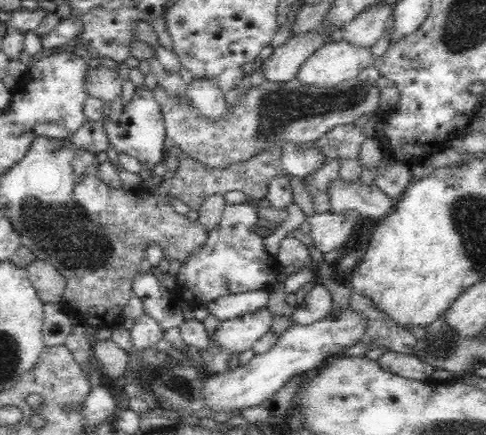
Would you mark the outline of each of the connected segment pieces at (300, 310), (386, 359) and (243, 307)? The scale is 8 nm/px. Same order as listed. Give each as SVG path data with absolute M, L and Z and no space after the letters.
M322 283L315 284L302 298L302 302L293 306L288 322L294 325L312 322L325 315L331 306L332 300L328 290Z
M388 348L382 352L375 363L390 372L406 378L428 379L435 370L430 365L410 356L408 352Z
M258 290L215 298L207 302L206 308L221 321L252 310L262 303L266 303L266 300L268 300L267 291Z

